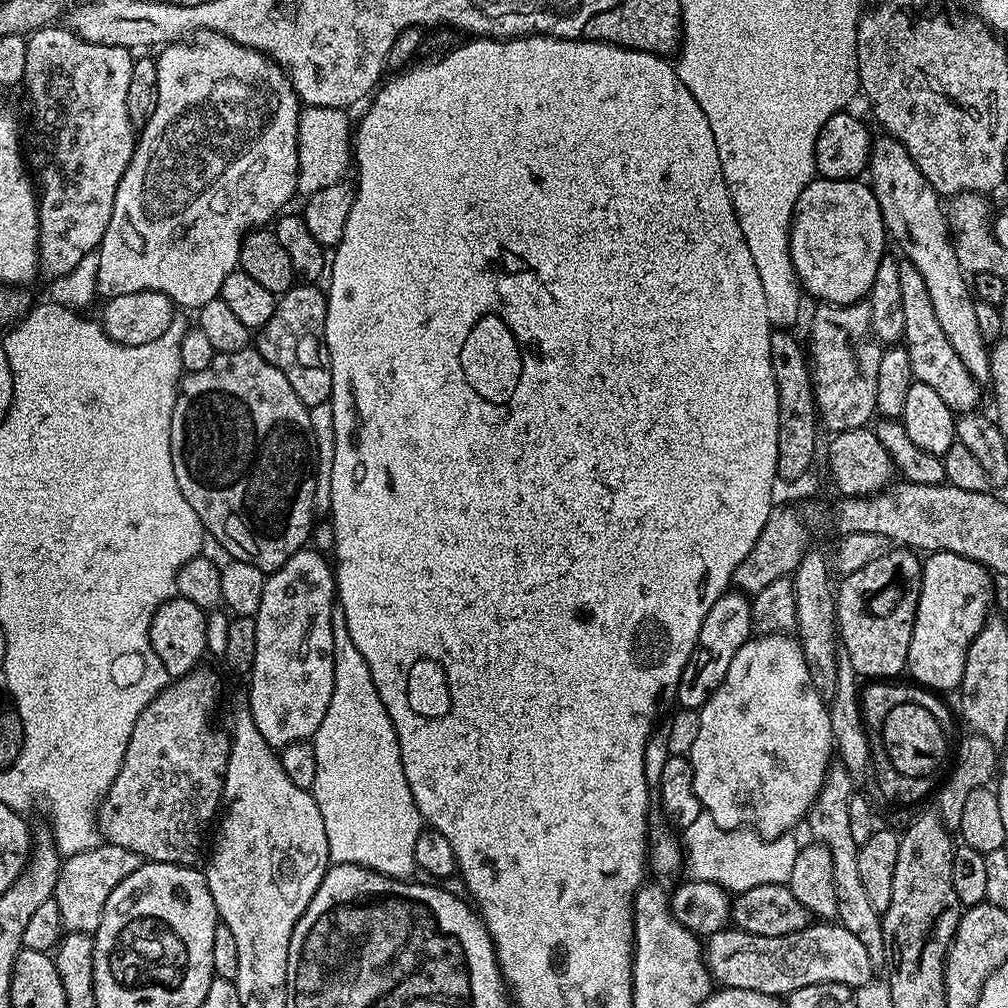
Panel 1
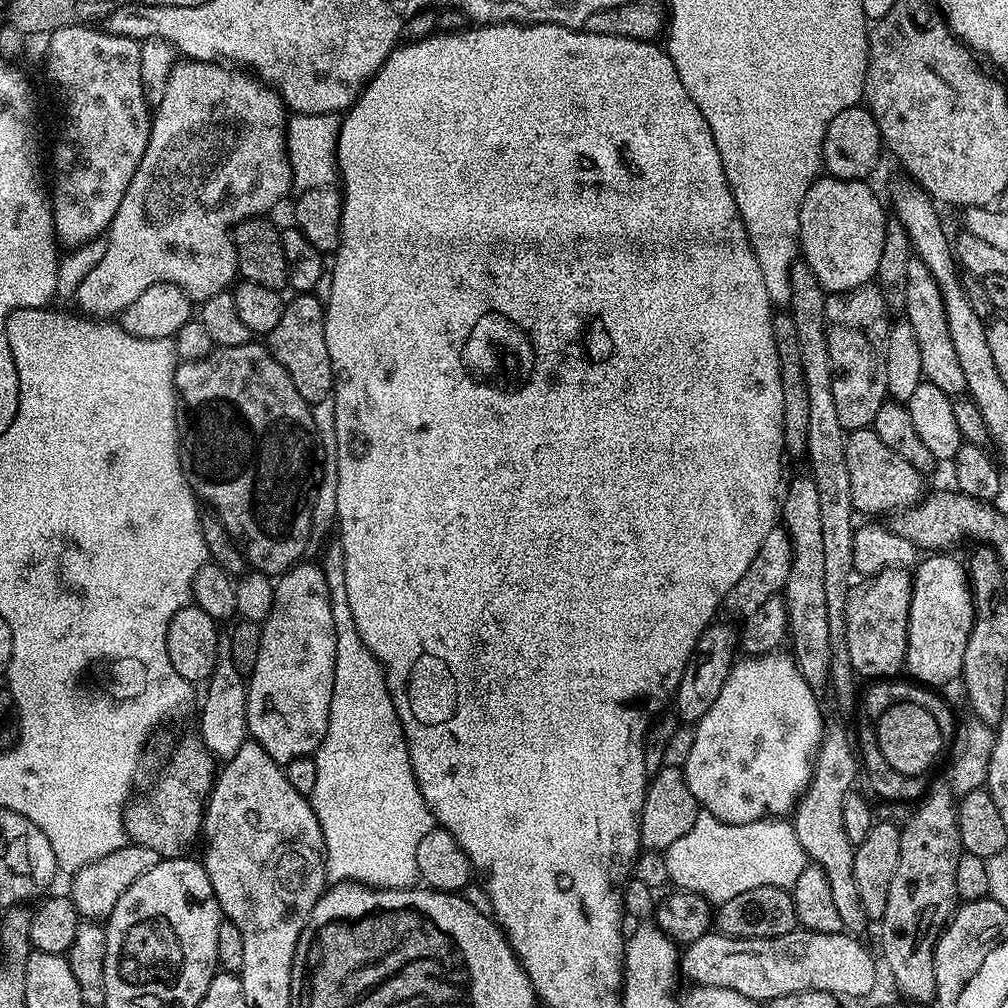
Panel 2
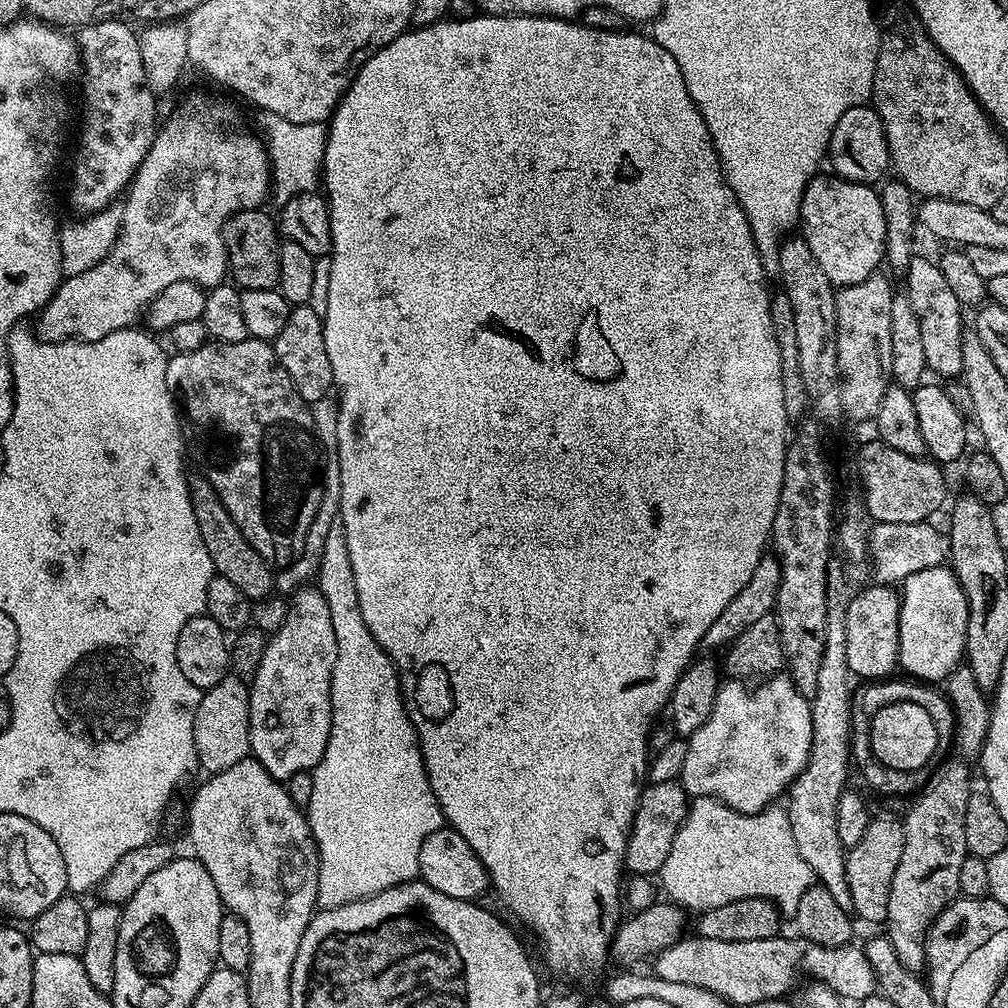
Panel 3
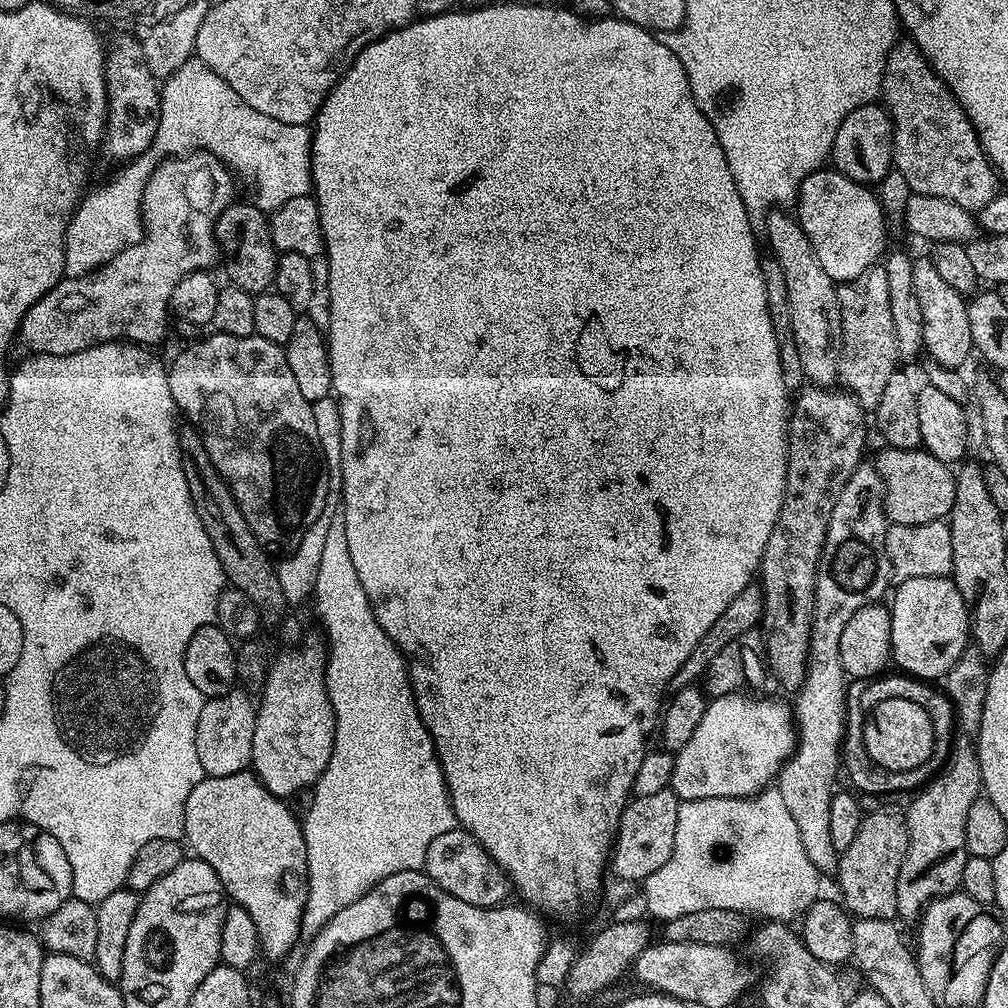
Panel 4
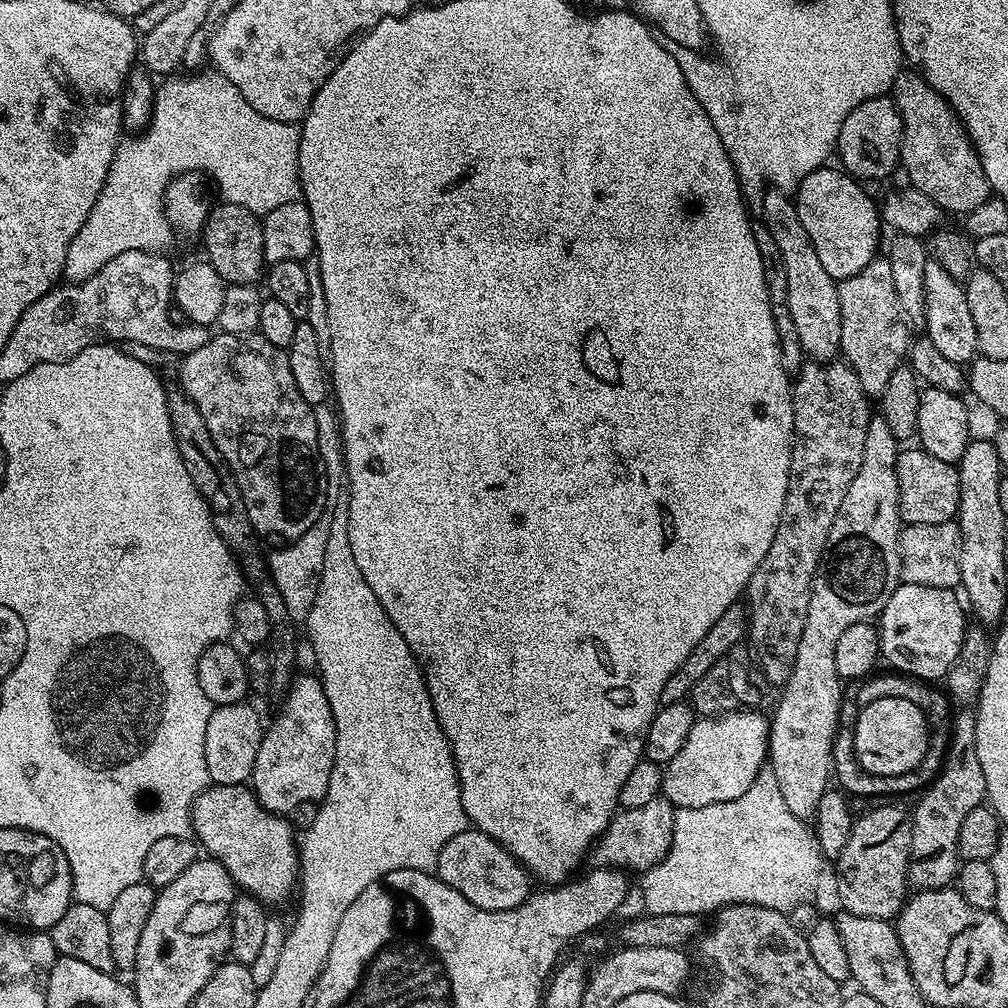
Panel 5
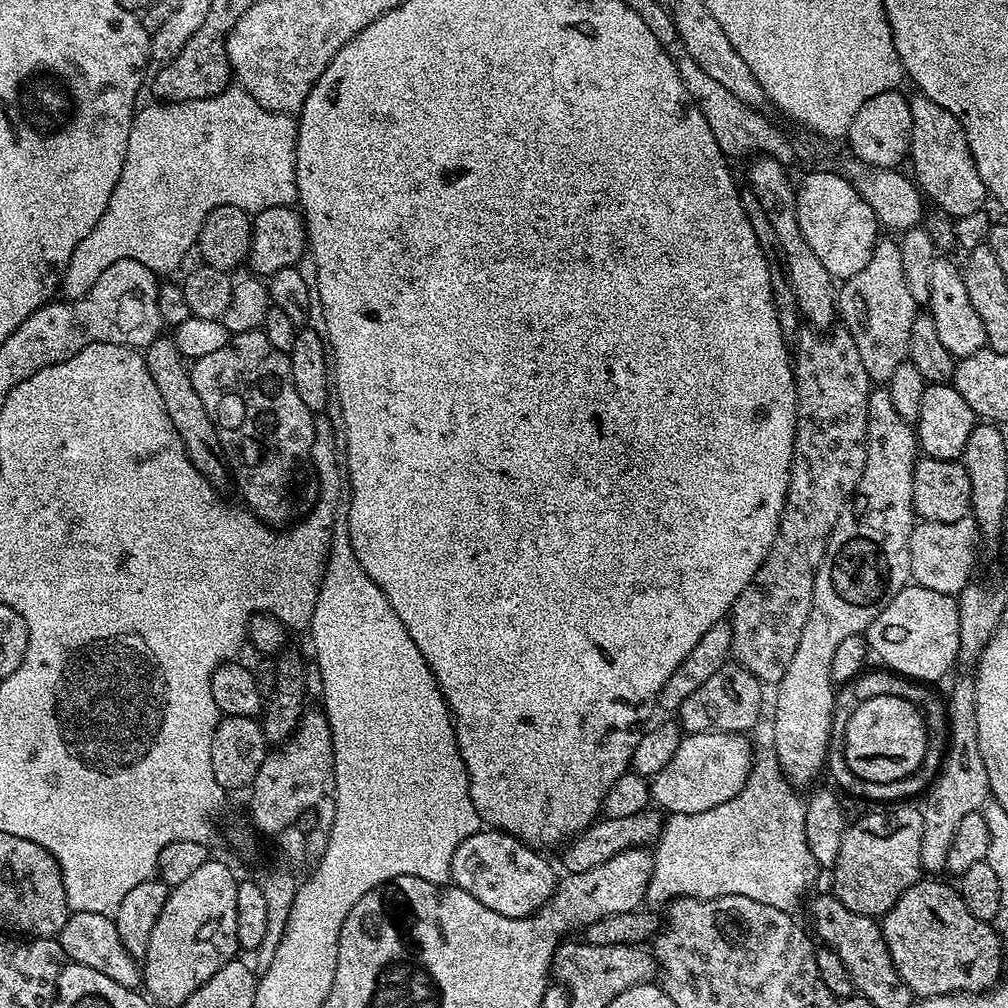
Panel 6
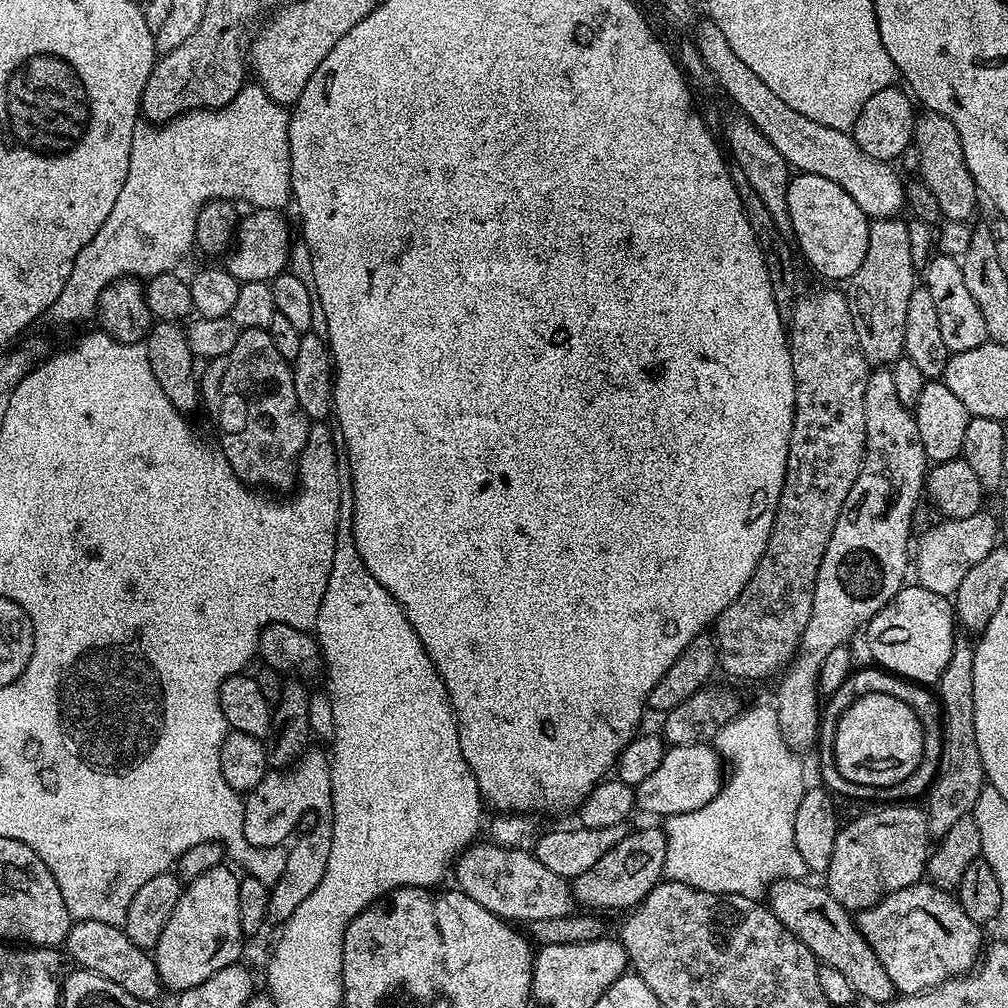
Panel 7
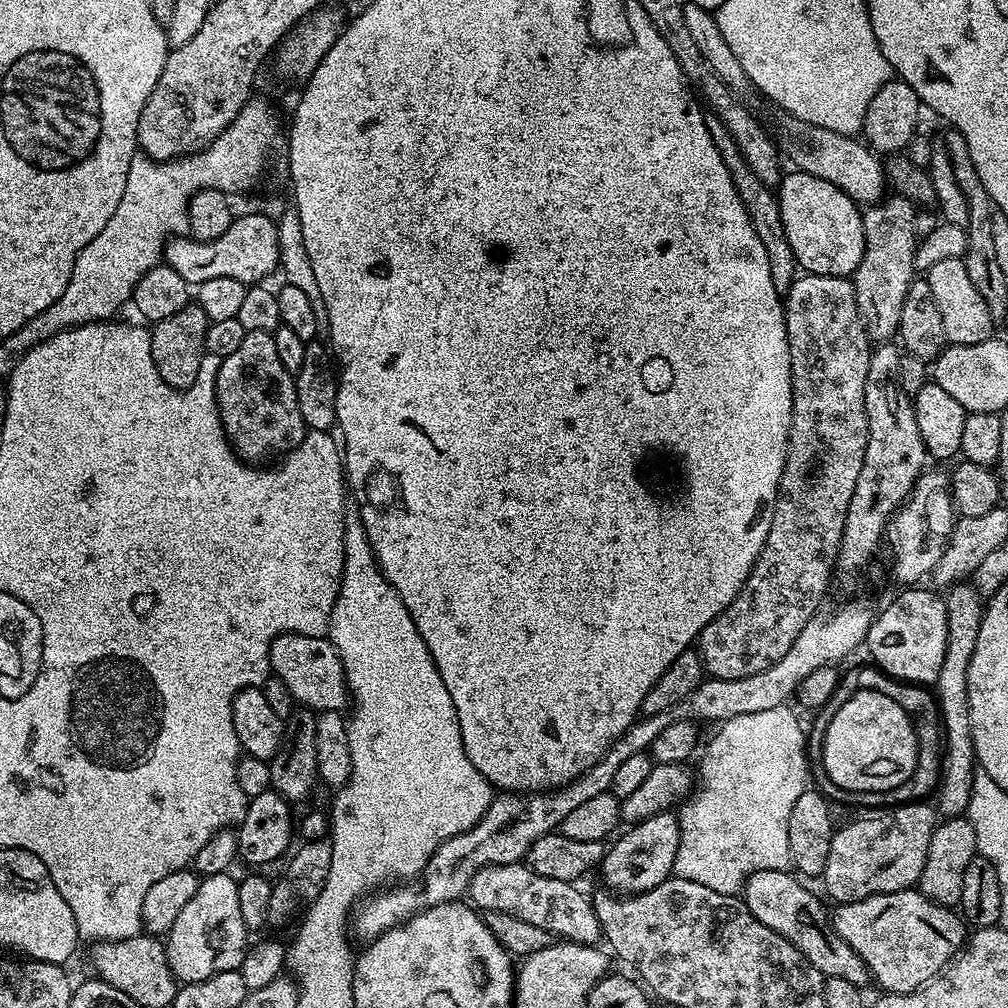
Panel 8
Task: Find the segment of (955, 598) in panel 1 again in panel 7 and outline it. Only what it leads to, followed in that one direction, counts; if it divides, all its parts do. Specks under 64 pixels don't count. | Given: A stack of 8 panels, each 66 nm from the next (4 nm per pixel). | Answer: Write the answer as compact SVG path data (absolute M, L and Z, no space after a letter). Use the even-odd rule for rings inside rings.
M905 586L869 622L867 632L868 648L879 667L917 684L932 686L946 670L946 662L950 662L952 647L958 639L958 623L949 597L919 586Z

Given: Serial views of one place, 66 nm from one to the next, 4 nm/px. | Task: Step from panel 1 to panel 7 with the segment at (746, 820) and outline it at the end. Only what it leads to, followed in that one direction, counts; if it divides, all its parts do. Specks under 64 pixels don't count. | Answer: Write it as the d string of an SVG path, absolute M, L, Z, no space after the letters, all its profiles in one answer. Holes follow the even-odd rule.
M711 743L669 747L664 753L662 763L658 765L658 770L652 771L646 782L635 785L636 808L649 812L652 816L667 818L706 806L721 790L720 764L722 765L721 757Z

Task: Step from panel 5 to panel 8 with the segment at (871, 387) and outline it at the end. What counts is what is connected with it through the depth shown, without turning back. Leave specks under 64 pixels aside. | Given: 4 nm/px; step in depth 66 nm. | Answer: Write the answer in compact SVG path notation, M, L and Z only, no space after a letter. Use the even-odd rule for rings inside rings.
M893 195L893 200L885 206L872 206L863 213L864 253L850 279L854 286L856 305L860 321L868 334L869 341L888 342L899 330L902 306L905 305L907 291L914 279L916 259L916 224L912 221L914 205L906 197Z

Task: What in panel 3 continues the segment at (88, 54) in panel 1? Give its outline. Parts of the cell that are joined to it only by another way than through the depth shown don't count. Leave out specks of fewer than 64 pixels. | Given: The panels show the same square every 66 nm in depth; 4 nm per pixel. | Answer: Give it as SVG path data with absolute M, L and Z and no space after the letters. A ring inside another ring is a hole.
M117 18L98 22L81 27L78 32L82 76L85 76L84 84L88 87L88 109L84 112L80 149L76 152L76 165L72 168L72 204L80 214L91 214L100 212L103 208L113 207L125 195L158 131L158 119L156 120L158 96L148 85L146 66L142 66L140 38L137 29L132 29L122 21L123 19Z

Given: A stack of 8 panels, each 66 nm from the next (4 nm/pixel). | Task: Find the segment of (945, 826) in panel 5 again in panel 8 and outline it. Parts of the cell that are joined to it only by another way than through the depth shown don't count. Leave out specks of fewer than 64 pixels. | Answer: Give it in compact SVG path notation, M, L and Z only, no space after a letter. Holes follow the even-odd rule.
M961 582L953 585L949 592L951 593L947 593L944 601L948 619L946 654L942 658L942 670L938 670L938 678L934 685L934 695L940 710L942 725L940 782L934 793L934 808L944 818L963 817L967 813L972 793L972 781L978 775L978 761L970 722L968 675L970 674L970 658L974 658L974 646L978 642L982 615L981 597L971 585Z

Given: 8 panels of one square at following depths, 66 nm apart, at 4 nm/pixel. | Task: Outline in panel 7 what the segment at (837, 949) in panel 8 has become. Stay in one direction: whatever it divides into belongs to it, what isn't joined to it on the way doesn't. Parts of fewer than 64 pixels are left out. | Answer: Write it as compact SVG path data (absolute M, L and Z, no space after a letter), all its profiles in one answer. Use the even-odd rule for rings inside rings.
M793 878L773 884L766 893L772 913L816 955L821 965L840 970L856 991L857 997L865 996L876 1004L891 1005L897 995L894 982L890 982L890 974L886 974L882 962L878 960L878 954L874 954L874 950L854 923L853 913L841 906L830 895L827 887L811 888L810 885L803 884L804 882L803 879Z

